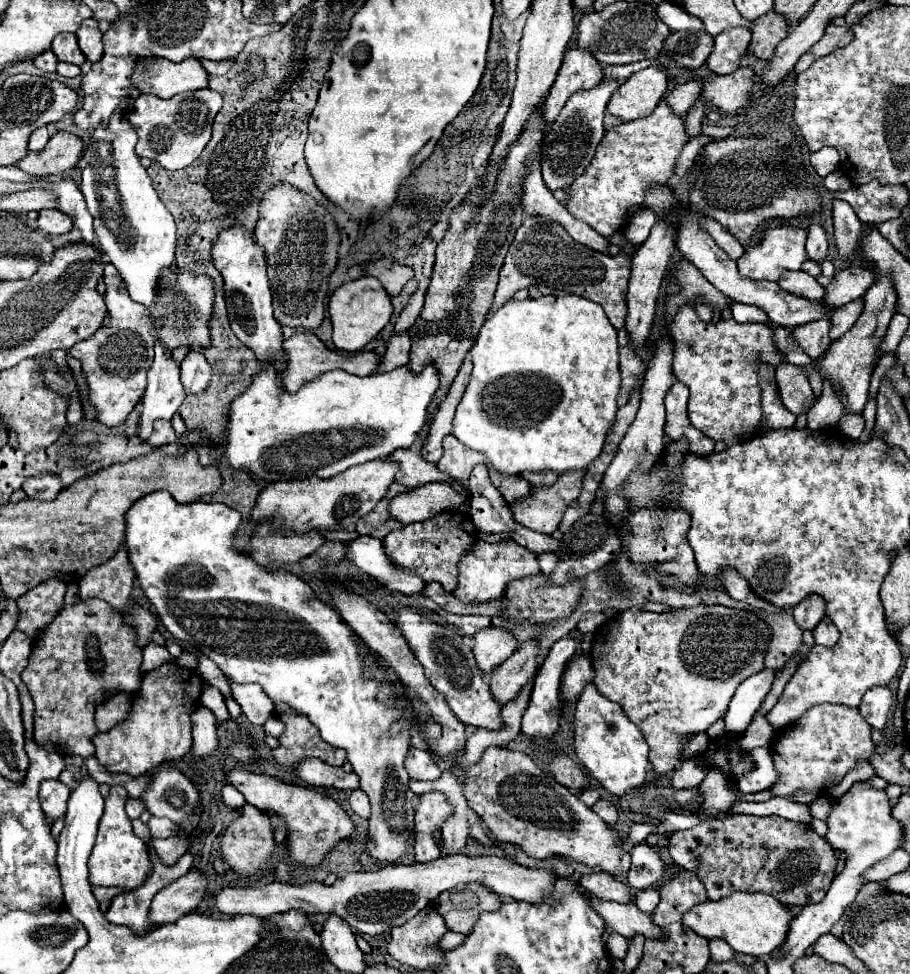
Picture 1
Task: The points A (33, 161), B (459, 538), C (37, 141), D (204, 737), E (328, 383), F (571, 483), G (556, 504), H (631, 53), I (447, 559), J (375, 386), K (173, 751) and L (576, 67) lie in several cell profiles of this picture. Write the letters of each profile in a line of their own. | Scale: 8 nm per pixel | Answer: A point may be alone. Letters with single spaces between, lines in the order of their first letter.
A
B I
C
D
E J
F G
H
K
L

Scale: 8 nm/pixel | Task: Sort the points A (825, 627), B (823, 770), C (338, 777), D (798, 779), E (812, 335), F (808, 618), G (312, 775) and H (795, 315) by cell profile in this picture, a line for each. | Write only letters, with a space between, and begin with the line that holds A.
A
B D
C G
E
F
H

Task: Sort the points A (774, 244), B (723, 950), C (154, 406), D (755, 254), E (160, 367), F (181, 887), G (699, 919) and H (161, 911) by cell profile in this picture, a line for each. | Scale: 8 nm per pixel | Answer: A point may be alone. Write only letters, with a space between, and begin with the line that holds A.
A D
B
C E
F H
G

